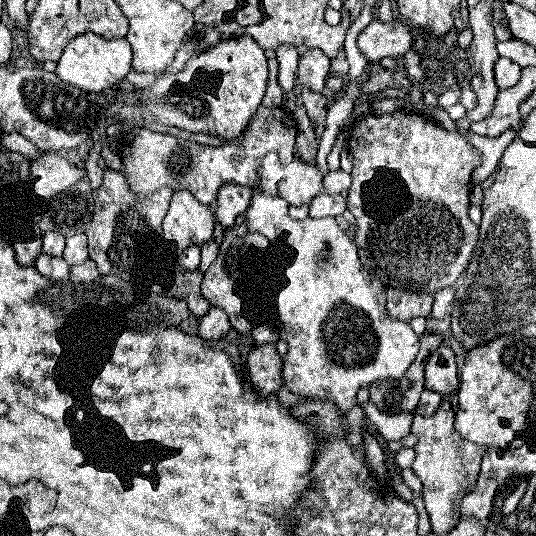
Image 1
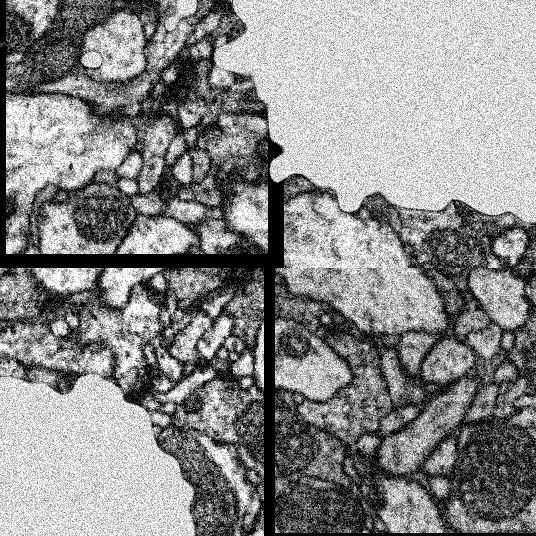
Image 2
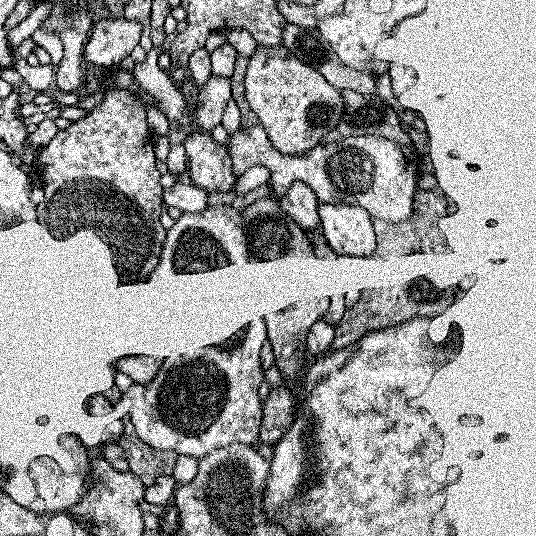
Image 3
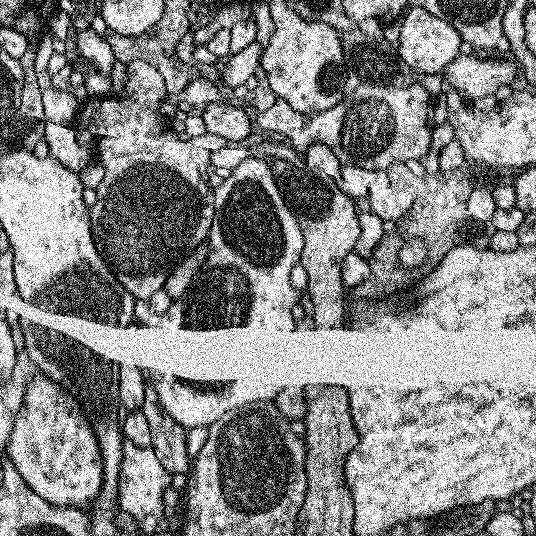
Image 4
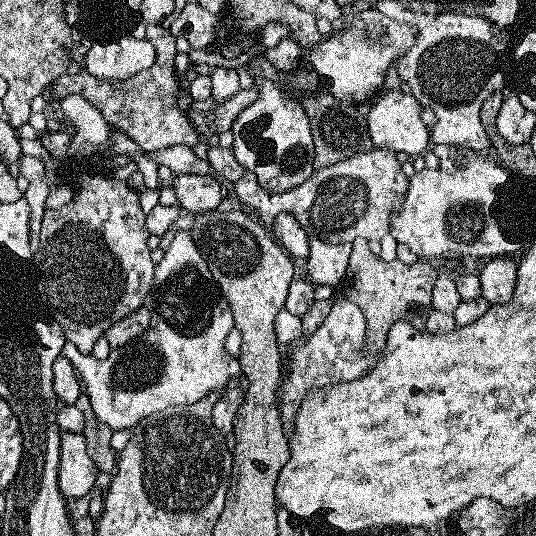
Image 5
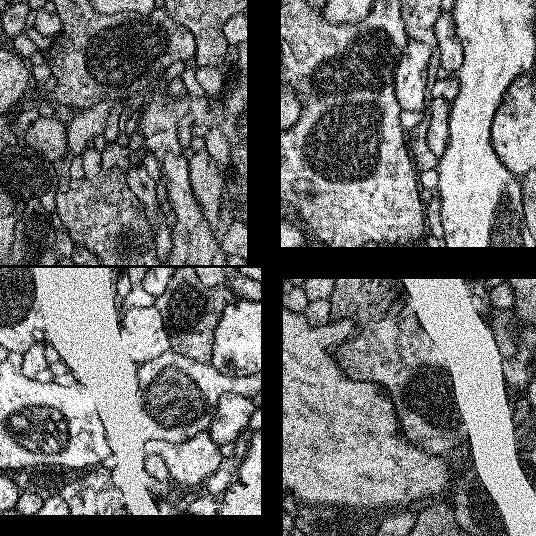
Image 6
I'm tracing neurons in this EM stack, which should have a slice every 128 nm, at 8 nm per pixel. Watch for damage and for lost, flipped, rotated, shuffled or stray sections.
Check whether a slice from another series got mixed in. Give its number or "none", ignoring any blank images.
2

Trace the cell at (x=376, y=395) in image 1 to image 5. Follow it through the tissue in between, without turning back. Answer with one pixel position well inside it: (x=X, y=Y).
(x=98, y=436)

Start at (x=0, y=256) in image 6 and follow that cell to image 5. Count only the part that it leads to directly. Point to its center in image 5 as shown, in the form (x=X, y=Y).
(x=256, y=275)

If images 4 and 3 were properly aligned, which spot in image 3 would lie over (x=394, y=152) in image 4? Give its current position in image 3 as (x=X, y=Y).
(x=378, y=194)

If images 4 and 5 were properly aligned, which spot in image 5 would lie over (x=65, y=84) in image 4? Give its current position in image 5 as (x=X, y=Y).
(x=40, y=132)

